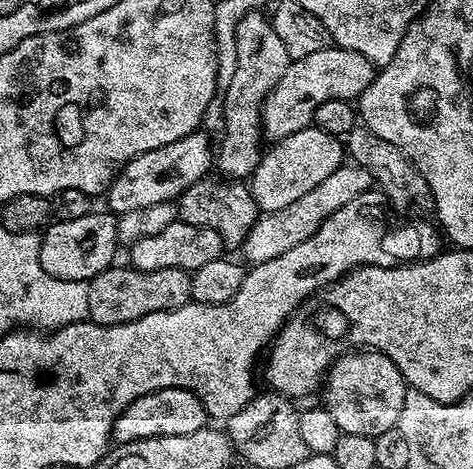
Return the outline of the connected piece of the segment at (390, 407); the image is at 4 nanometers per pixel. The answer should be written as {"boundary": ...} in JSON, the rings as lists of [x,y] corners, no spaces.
{"boundary":[[[369,349],[351,352],[351,355],[339,354],[327,371],[324,406],[330,410],[332,417],[336,417],[336,425],[340,425],[343,435],[360,433],[360,437],[374,440],[380,433],[388,433],[388,429],[398,426],[408,384],[400,369],[396,369],[384,353]]]}

